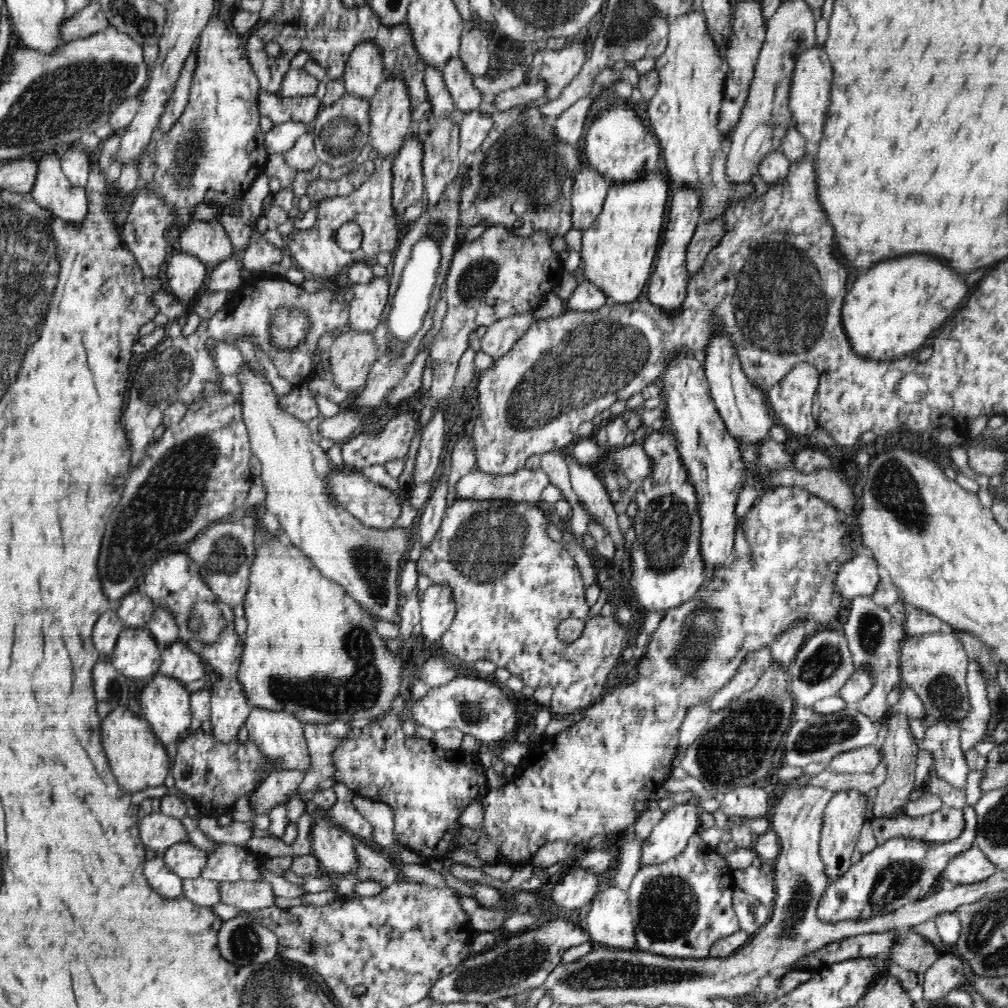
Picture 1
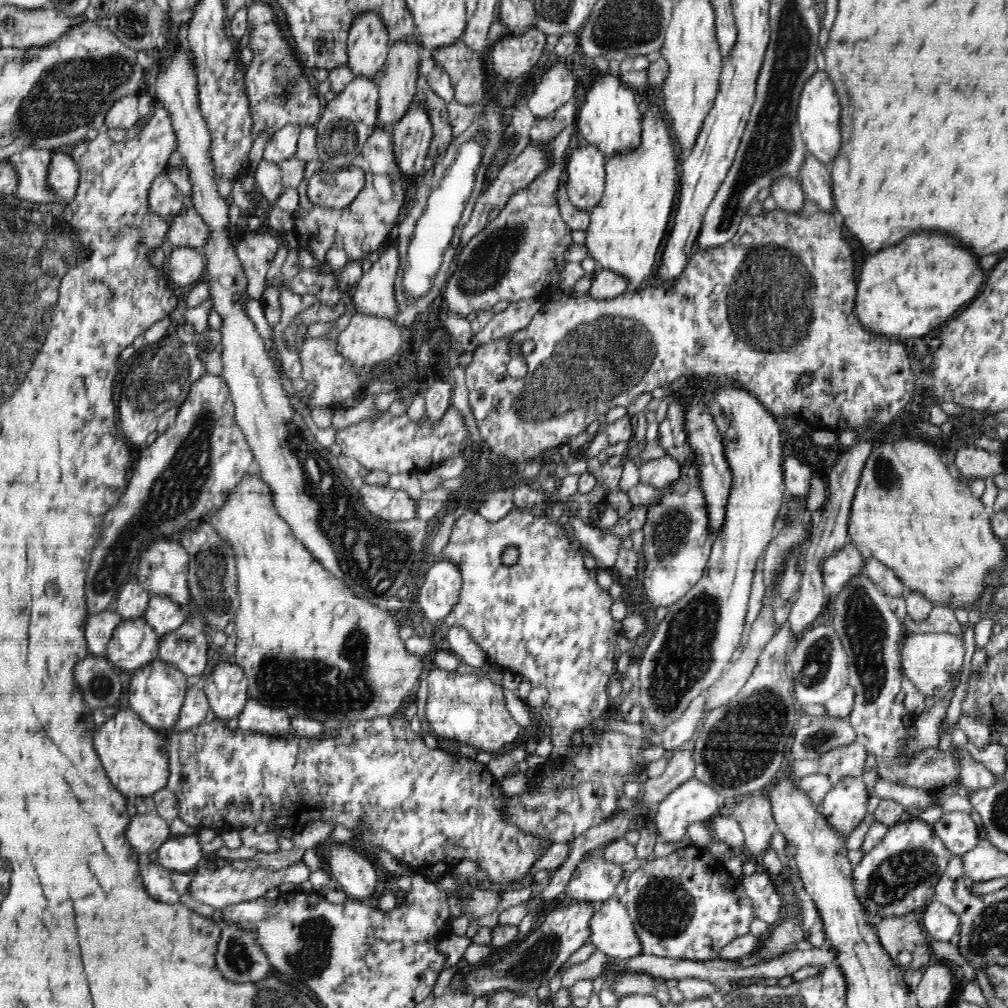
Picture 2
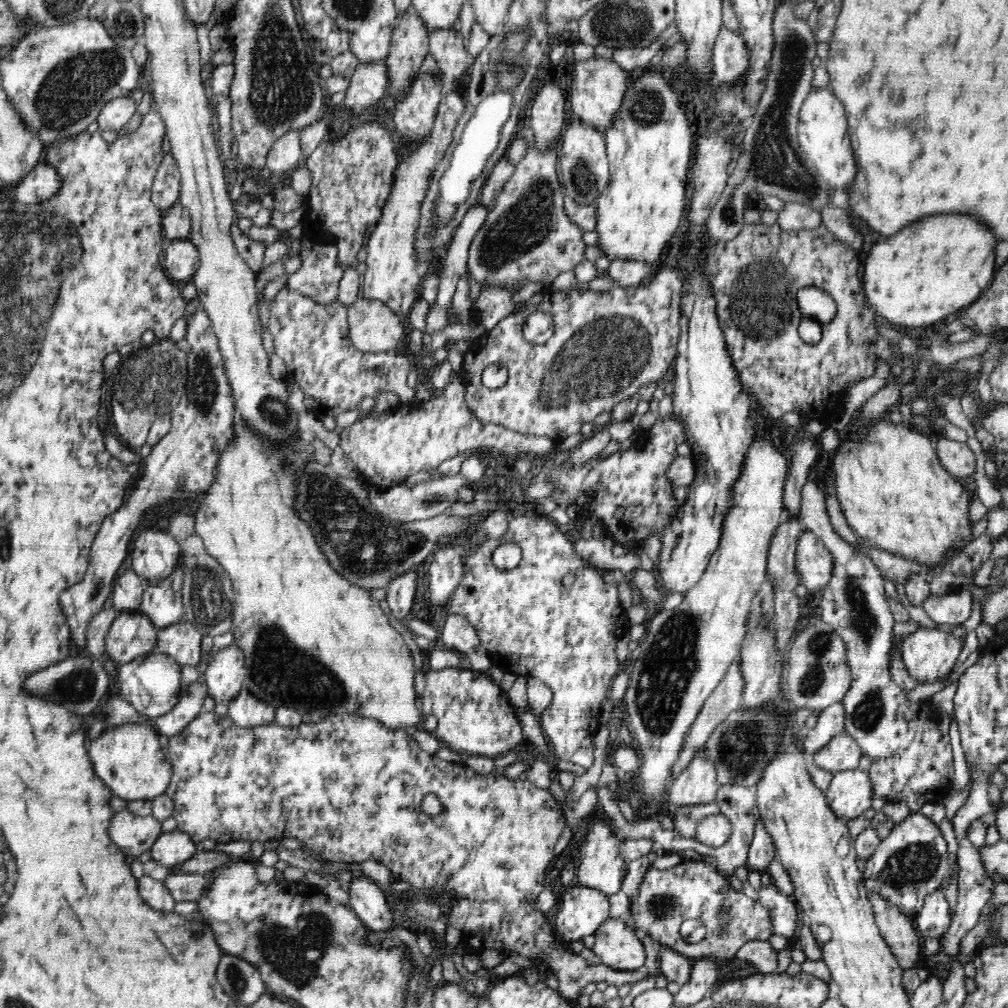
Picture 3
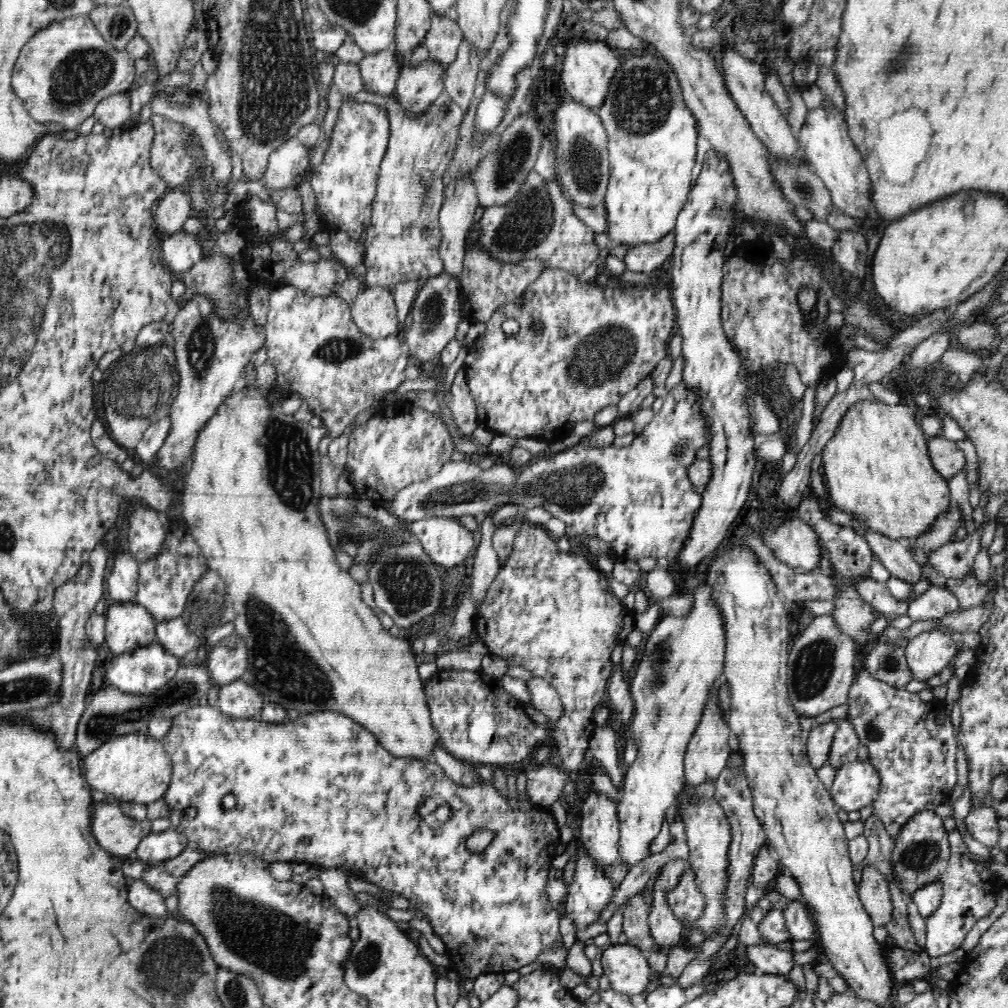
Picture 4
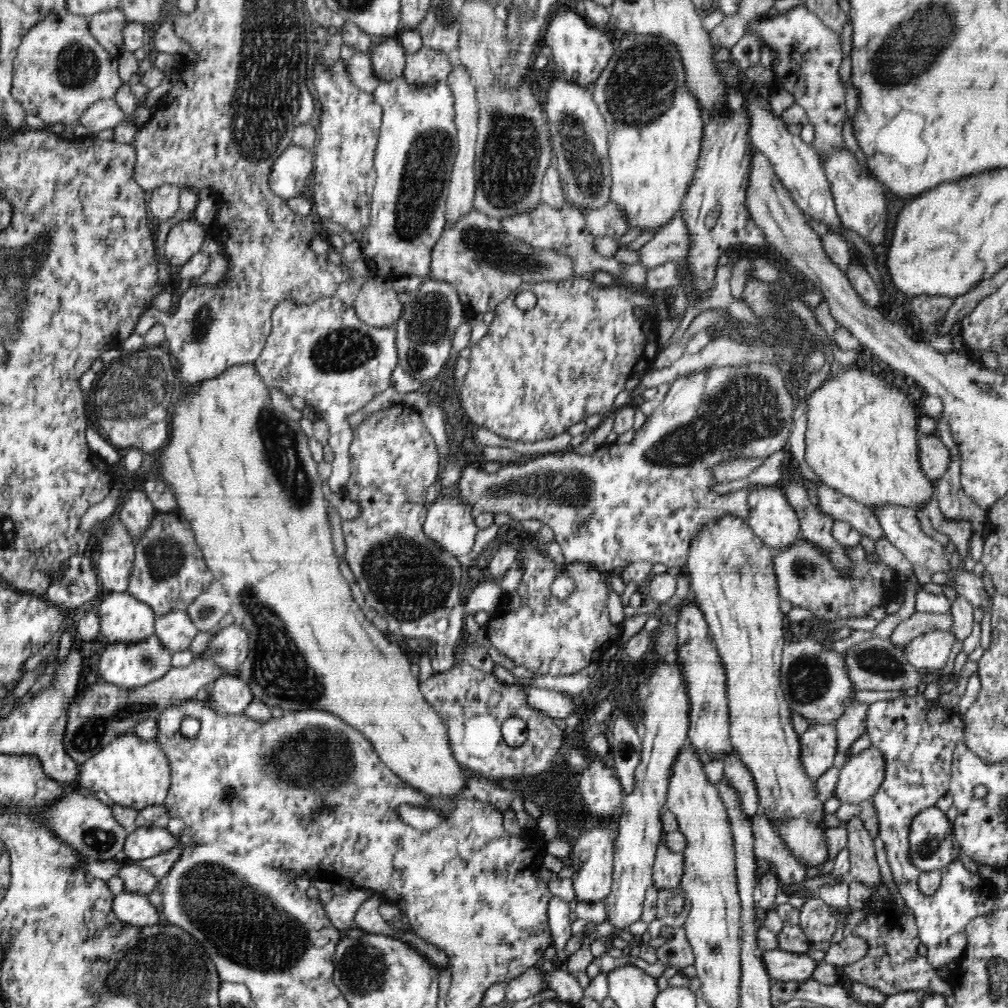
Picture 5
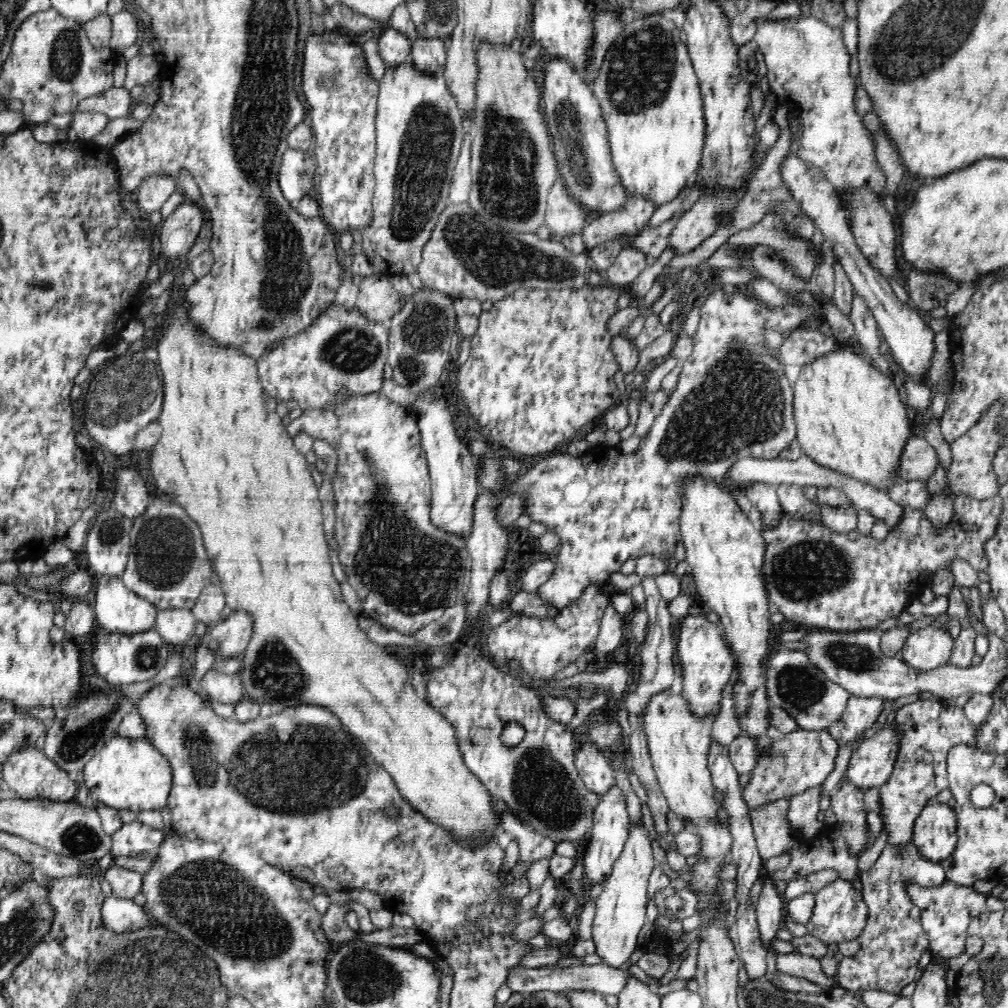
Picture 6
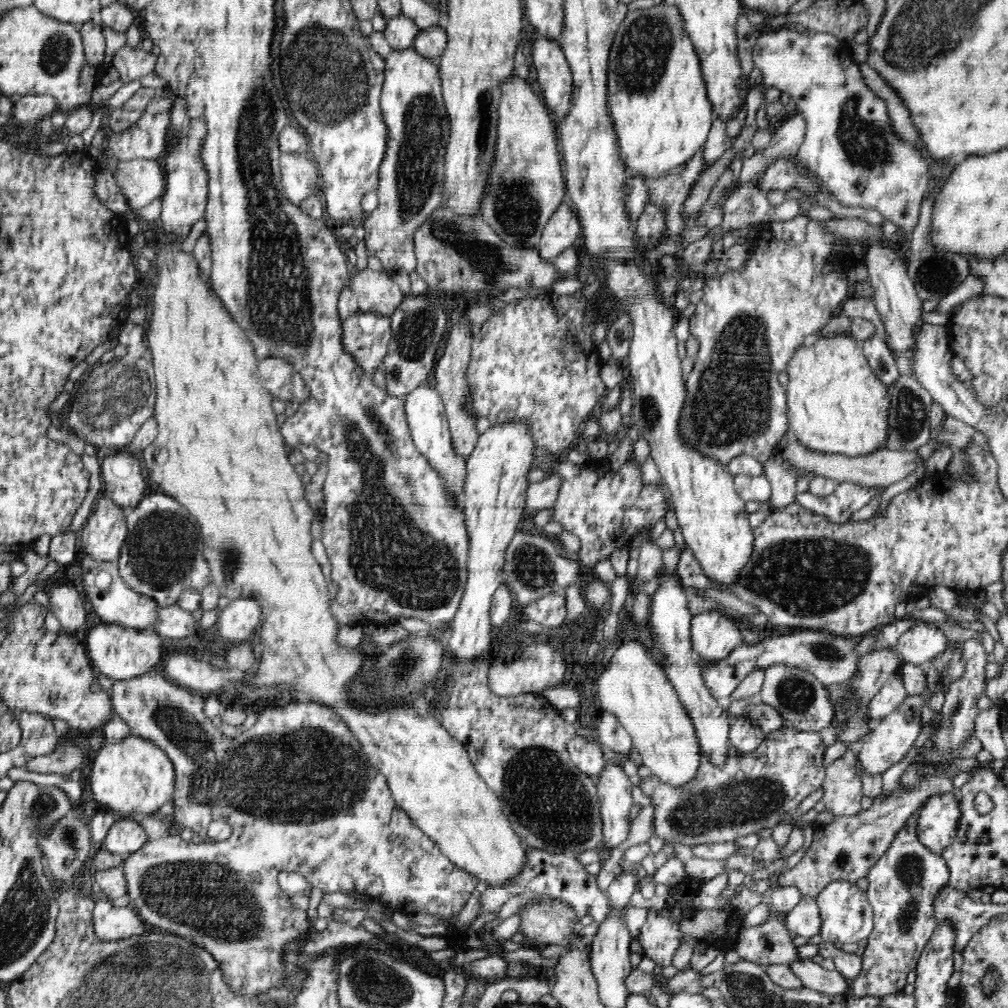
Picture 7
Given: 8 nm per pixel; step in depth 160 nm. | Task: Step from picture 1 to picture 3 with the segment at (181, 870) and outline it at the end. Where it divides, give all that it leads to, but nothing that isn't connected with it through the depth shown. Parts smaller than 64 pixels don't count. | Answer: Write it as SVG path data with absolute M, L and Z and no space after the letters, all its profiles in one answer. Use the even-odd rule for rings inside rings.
M174 830L170 833L163 833L160 838L156 838L150 852L155 862L172 867L176 864L184 864L193 856L195 848L196 843L187 833Z

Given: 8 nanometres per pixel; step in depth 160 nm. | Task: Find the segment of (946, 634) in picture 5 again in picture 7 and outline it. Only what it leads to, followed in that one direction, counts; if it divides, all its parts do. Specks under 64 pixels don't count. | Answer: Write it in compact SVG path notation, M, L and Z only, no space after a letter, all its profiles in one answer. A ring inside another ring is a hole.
M916 623L905 631L895 646L901 662L926 666L947 648L944 632L930 623Z

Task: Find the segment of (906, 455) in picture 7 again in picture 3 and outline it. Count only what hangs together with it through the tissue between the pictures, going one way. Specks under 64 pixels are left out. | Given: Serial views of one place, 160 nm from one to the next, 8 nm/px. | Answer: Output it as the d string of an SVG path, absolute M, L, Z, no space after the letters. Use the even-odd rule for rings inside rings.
M943 437L936 444L940 464L954 477L964 480L974 474L976 458L966 443Z

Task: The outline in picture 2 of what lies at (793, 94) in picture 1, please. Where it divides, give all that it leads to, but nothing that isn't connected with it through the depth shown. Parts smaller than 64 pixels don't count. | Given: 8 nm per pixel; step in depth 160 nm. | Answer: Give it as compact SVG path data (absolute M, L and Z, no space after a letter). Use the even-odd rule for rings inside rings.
M818 69L804 82L797 108L797 121L802 131L807 150L814 155L822 165L829 168L840 152L840 102L833 82L825 71Z

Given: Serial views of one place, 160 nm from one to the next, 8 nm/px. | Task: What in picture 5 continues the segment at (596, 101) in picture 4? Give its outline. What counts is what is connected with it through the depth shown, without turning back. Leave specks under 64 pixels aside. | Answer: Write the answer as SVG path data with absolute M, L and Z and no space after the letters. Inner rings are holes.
M568 3L558 4L555 10L544 32L544 44L551 48L556 66L562 68L564 72L564 79L592 90L593 82L600 76L601 70L604 70L612 56L614 50L612 41L604 32L592 26L586 16L578 15Z

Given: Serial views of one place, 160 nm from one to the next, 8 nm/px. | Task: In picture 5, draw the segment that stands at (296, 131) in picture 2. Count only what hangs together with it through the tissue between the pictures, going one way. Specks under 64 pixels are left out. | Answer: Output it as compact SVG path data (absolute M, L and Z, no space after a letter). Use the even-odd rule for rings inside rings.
M290 143L288 148L276 158L268 175L268 185L270 190L285 201L290 198L296 198L303 195L306 181L311 179L313 174L313 150Z

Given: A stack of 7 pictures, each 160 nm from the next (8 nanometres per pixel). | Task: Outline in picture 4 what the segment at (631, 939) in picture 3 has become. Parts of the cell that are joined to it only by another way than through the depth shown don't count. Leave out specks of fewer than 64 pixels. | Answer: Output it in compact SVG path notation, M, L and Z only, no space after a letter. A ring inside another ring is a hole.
M632 944L610 945L600 950L598 961L604 969L605 985L626 999L650 990L652 974L642 950Z

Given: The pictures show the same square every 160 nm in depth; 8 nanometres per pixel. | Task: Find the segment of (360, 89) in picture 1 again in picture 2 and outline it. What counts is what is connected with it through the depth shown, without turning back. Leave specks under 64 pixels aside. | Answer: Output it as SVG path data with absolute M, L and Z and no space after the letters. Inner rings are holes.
M364 11L354 18L347 37L348 67L354 76L376 78L389 53L389 33L381 17Z

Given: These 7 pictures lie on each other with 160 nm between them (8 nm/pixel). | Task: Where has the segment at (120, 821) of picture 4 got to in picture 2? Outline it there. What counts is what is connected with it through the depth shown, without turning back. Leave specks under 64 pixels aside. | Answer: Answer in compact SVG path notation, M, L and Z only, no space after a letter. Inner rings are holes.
M156 813L130 817L125 832L136 854L158 851L172 835L169 823Z

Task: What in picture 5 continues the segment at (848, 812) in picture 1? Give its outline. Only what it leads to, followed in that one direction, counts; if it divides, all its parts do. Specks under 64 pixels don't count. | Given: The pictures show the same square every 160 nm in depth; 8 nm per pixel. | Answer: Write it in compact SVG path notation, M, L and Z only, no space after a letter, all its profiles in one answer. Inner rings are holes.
M874 745L849 757L840 769L835 796L842 803L872 800L886 772L884 754Z

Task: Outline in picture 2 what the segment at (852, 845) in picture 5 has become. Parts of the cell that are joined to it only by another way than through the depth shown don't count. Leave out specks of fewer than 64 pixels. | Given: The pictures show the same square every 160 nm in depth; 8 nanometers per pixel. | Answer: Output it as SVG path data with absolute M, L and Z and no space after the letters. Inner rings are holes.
M906 915L882 917L878 922L877 935L892 960L897 961L898 954L902 952L912 954L913 961L909 964L909 968L919 969L934 961L930 939L924 932L924 928L920 926L918 918Z

